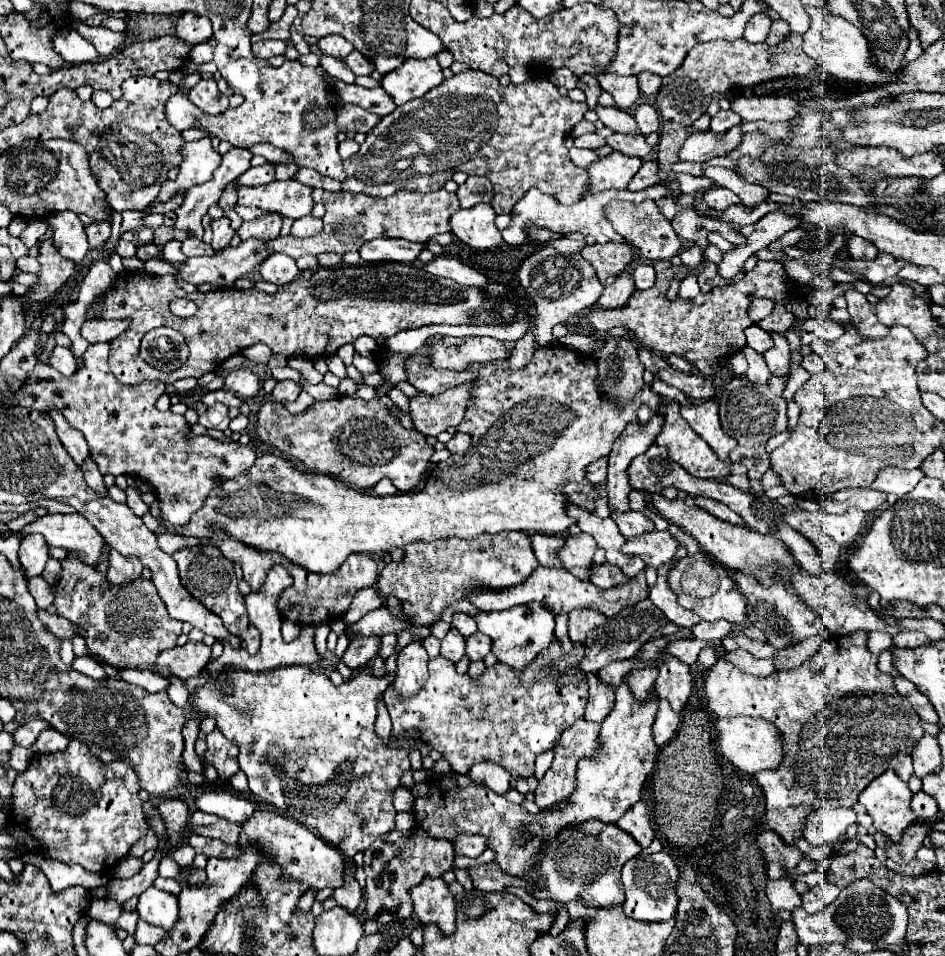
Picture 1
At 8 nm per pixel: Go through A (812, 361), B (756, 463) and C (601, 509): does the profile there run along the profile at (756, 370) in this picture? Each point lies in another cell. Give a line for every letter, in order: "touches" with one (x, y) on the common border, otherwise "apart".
A: apart
B: touches (761, 384)
C: apart

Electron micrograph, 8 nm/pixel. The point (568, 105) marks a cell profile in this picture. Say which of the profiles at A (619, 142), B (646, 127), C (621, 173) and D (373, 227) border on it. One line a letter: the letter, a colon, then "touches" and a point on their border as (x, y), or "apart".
A: apart
B: apart
C: touches (588, 180)
D: touches (391, 194)

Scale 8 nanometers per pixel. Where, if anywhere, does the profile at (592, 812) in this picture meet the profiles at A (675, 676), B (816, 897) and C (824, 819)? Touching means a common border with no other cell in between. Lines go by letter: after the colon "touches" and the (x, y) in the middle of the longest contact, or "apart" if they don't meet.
A: touches (657, 693)
B: apart
C: apart

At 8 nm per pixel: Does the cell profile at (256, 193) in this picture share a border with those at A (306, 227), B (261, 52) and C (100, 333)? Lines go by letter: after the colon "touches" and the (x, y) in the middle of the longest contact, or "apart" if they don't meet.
A: touches (302, 216)
B: apart
C: apart

